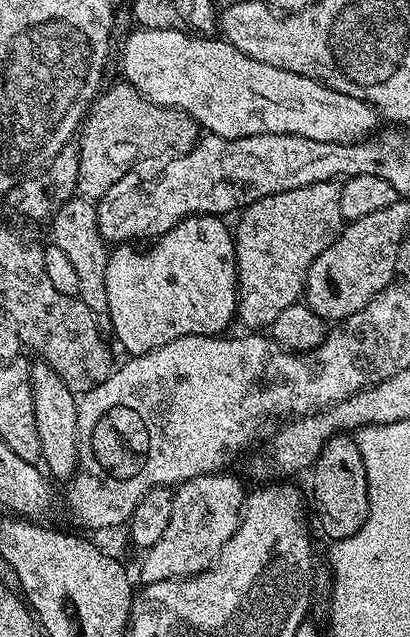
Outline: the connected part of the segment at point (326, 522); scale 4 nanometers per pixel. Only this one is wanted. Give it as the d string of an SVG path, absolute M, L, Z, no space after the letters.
M348 435L331 437L322 447L316 457L316 464L311 466L312 473L312 501L316 504L316 517L320 520L320 529L329 537L329 542L335 543L342 539L350 539L366 523L368 514L368 480L366 467L362 463L362 455L358 451L355 440Z

